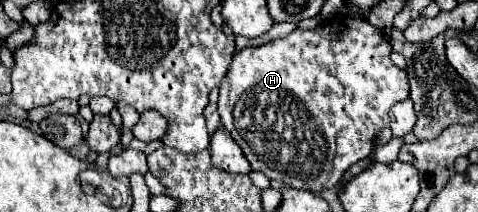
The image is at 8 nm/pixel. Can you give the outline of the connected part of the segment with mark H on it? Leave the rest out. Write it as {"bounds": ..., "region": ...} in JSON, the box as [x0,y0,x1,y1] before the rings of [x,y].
{"bounds":[219,16,409,194],"region":[[[341,16],[337,20],[331,20],[329,24],[321,24],[313,30],[293,30],[289,36],[255,46],[255,48],[245,48],[239,54],[233,56],[233,62],[229,66],[227,76],[223,78],[221,86],[219,86],[219,116],[221,116],[221,124],[223,128],[231,134],[231,138],[241,146],[247,162],[251,164],[253,170],[263,172],[269,180],[279,180],[283,184],[287,184],[289,188],[303,188],[303,190],[311,190],[315,194],[319,194],[325,188],[333,188],[341,182],[343,174],[359,160],[367,158],[371,154],[371,150],[375,148],[375,136],[389,126],[389,108],[399,102],[405,100],[409,96],[409,84],[407,84],[407,74],[405,70],[399,70],[391,60],[391,44],[385,38],[385,34],[381,34],[375,26],[371,26],[365,18],[355,18],[355,16]]]}

